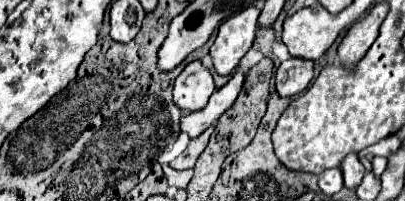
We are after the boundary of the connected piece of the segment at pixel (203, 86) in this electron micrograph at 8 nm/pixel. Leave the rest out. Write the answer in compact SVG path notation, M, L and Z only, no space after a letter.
M197 60L185 66L173 84L173 100L181 110L195 112L205 108L209 96L215 92L211 72Z

